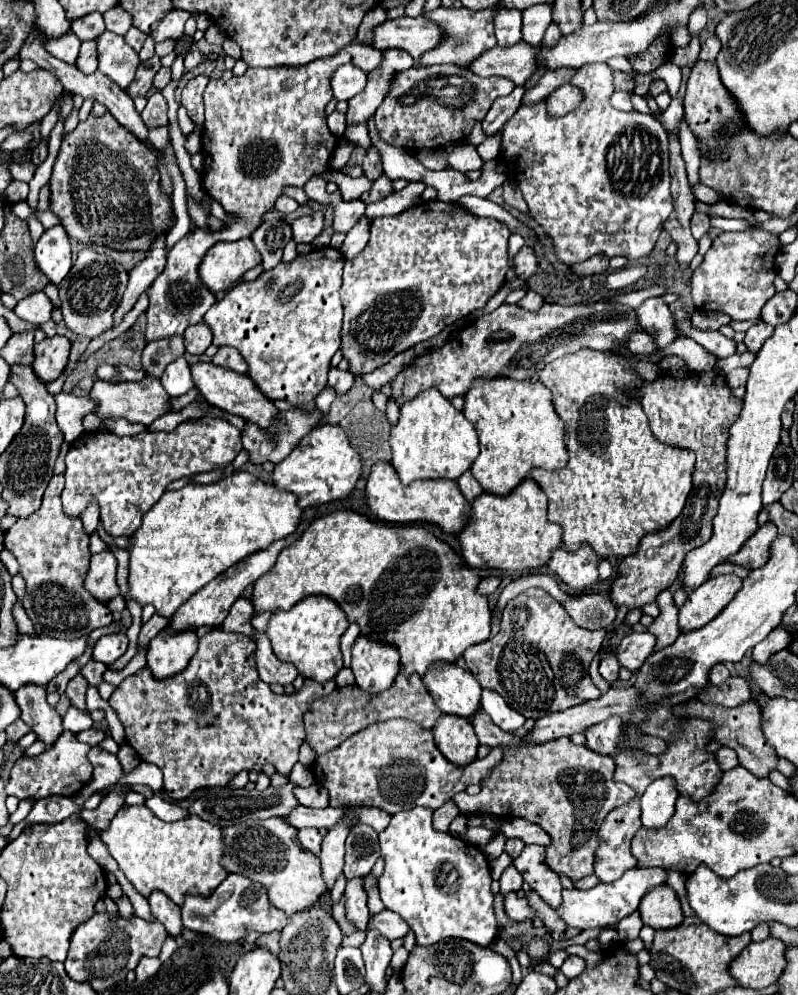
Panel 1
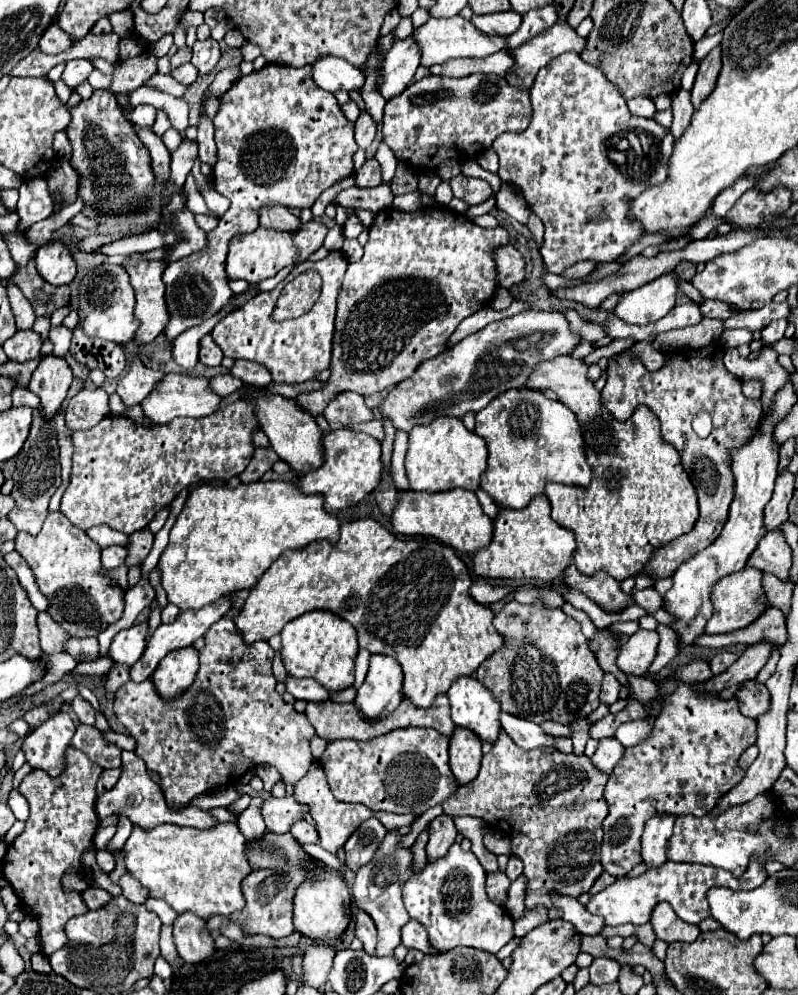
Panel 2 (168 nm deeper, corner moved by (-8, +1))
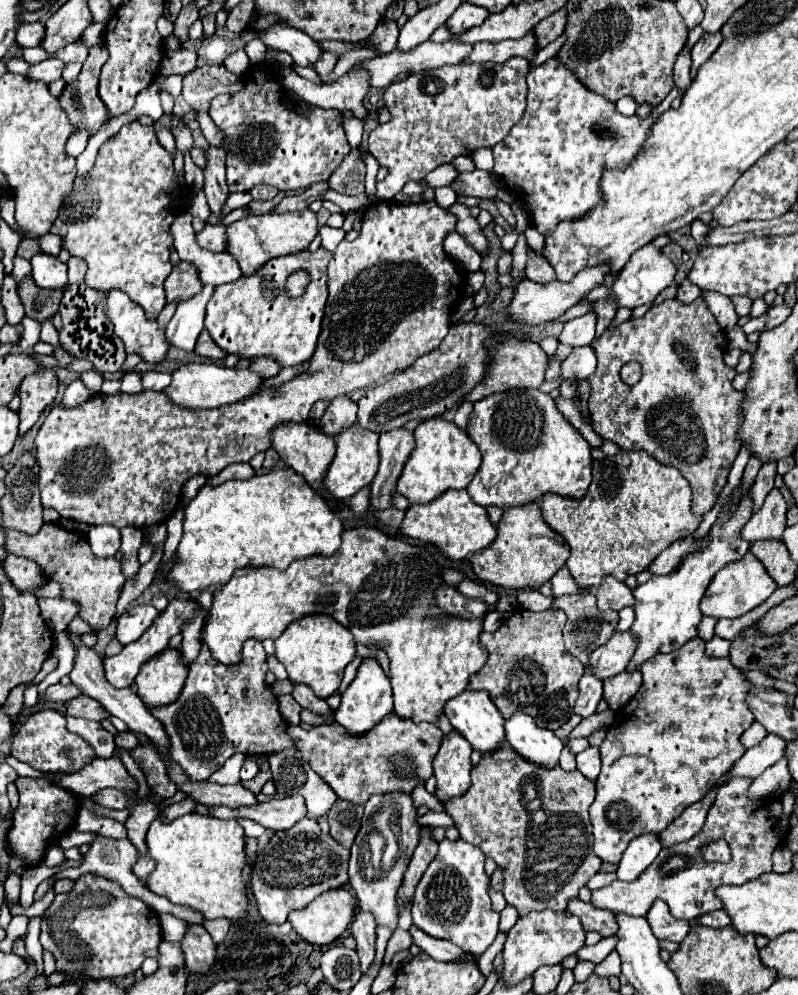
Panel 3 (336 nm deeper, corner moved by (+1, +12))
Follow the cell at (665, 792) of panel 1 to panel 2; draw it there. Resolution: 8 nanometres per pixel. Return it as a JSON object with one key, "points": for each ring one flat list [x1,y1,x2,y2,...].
{"points":[[659,813,645,823,641,857,651,867,659,867,661,863,665,863,665,859,667,859,665,857,665,847,667,847,667,841,669,841,671,833,673,833,675,819,677,817,671,815,671,813]]}

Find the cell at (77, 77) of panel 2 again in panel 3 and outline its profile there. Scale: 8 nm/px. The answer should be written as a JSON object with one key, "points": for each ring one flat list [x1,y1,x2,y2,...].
{"points":[[48,58,44,62,38,62,34,66,30,66,26,78,30,80,40,80,44,84,50,84,54,80,58,80,62,76,62,68,64,68,64,62,58,60,58,58]]}

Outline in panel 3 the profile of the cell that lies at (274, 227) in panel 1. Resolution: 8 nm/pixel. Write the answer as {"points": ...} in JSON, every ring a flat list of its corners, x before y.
{"points":[[254,186,250,190,250,194,252,194,254,200,274,200,276,194,278,194,278,188,274,188,274,186]]}

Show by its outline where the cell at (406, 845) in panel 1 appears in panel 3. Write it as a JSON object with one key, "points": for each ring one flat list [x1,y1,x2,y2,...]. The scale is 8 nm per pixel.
{"points":[[442,840,440,852,416,886,412,902,414,926,428,936,450,940,464,952,480,956,498,934,498,912,490,906,490,878,484,872,484,852,464,840]]}

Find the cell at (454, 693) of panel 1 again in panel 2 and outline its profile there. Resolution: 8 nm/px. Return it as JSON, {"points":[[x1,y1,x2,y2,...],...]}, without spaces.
{"points":[[469,675,455,679,447,691,447,697,455,725,475,731,483,741,493,743,497,739,501,731,501,707,479,679]]}

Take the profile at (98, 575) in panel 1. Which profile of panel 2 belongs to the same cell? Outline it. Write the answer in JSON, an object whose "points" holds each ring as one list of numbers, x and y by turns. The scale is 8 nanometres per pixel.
{"points":[[113,545,113,547,107,547,107,549,103,549,101,563,103,563,107,569,113,569,113,567,119,567,119,565,123,565,123,563,125,563,125,557,127,557,127,551,125,551,125,547]]}

